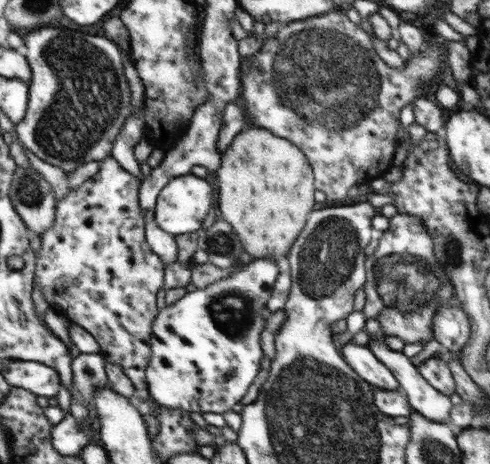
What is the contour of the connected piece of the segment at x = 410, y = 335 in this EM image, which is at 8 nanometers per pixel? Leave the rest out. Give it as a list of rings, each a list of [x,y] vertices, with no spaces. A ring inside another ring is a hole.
[[[398,213],[395,217],[390,217],[389,227],[379,236],[377,249],[367,258],[366,266],[364,291],[367,301],[362,312],[367,320],[374,319],[379,322],[384,336],[398,337],[406,344],[428,343],[433,338],[433,317],[437,309],[443,303],[460,307],[459,301],[456,301],[454,284],[435,256],[433,238],[418,216]]]

